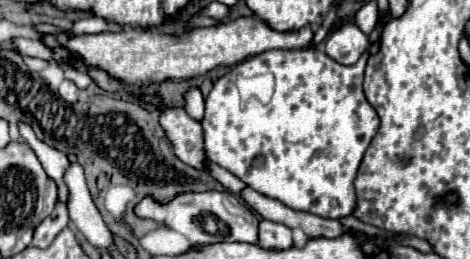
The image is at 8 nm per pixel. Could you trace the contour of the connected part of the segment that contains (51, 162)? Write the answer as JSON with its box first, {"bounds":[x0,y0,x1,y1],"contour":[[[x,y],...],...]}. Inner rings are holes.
{"bounds":[20,123,72,203],"contour":[[[20,123],[20,135],[28,141],[28,145],[36,153],[36,157],[42,161],[42,167],[46,169],[46,173],[56,181],[56,185],[58,185],[58,201],[68,203],[70,191],[68,191],[68,187],[64,183],[64,173],[72,165],[72,161],[64,153],[60,153],[58,149],[52,149],[44,141],[38,141],[28,123]]]}

